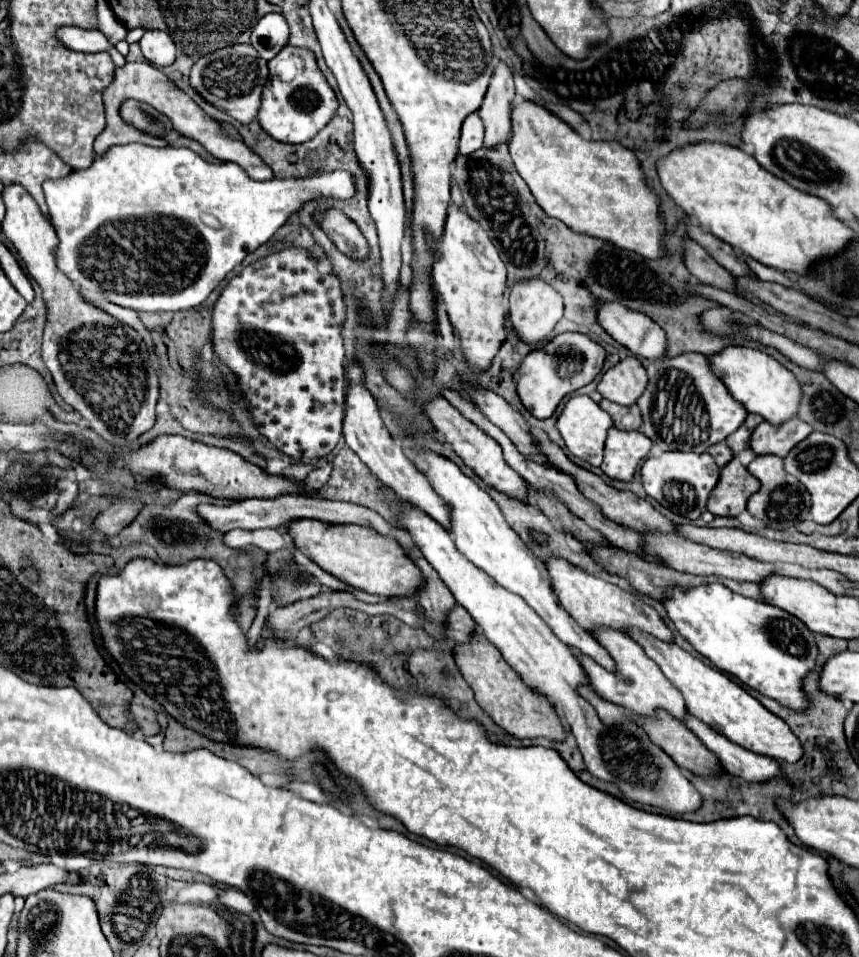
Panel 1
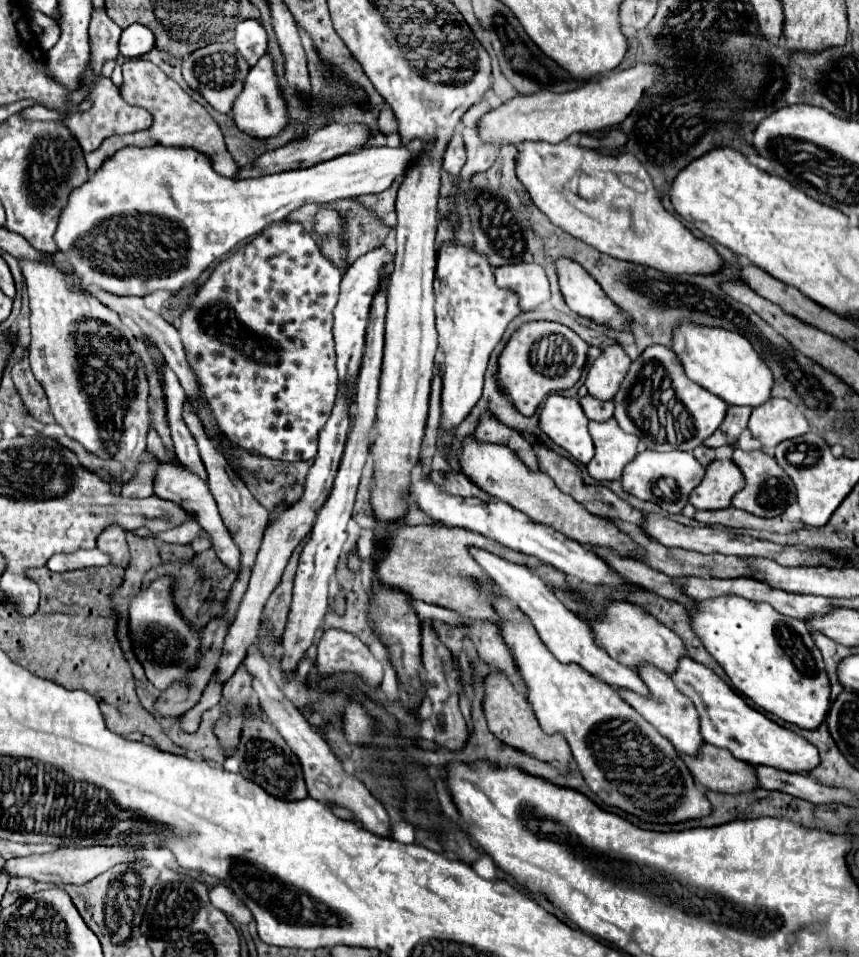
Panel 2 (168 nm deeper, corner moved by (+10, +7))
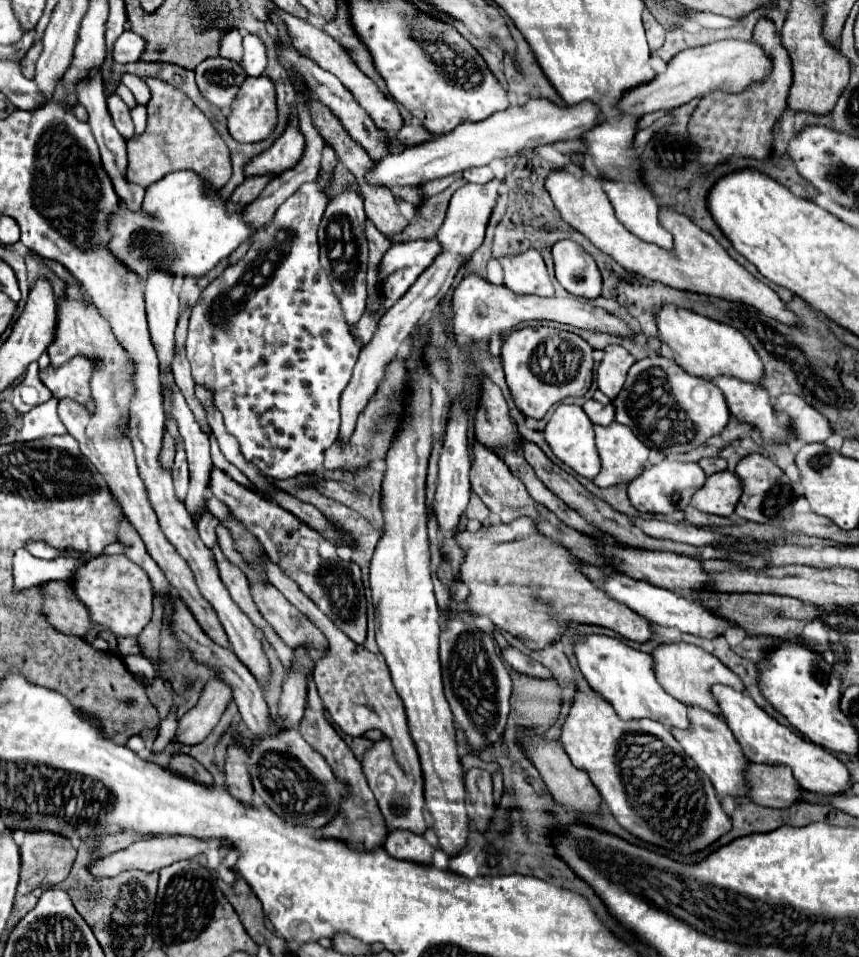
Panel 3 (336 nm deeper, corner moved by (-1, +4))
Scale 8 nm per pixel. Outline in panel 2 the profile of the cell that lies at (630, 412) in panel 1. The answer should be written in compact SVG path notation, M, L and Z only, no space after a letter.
M588 394L588 396L580 398L578 402L580 402L584 414L588 416L588 420L604 422L604 420L610 420L612 414L614 414L614 404L612 404L612 400L602 402L602 400L596 400L596 398L592 398L592 396Z

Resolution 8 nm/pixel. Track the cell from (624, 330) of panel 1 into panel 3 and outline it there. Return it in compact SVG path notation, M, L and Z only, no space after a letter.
M573 241L553 245L555 277L575 297L597 299L601 295L601 273L589 253Z

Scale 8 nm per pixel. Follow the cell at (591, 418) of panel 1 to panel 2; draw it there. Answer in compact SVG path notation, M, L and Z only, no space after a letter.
M550 394L540 412L542 434L582 464L588 464L594 456L594 444L586 424L588 418L576 398Z

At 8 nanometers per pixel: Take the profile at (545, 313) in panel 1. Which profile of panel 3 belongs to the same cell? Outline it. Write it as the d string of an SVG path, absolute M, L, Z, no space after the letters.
M529 249L527 253L521 253L521 255L501 257L499 263L505 273L505 285L511 291L535 293L535 295L543 295L543 297L555 295L545 261L537 251Z

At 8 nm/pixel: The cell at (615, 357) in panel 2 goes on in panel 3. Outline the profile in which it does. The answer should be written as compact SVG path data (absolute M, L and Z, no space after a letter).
M621 345L605 347L605 357L597 369L597 385L609 397L615 399L623 389L629 367L635 363L635 357Z

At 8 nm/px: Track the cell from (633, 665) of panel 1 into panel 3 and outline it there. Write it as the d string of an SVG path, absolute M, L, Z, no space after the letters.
M687 705L687 713L689 713L689 729L671 729L673 737L677 737L679 745L685 749L685 753L711 779L719 797L725 797L725 795L743 797L747 791L747 785L743 779L743 769L747 765L747 759L743 757L741 747L735 741L731 729L719 715L713 715L697 705Z

